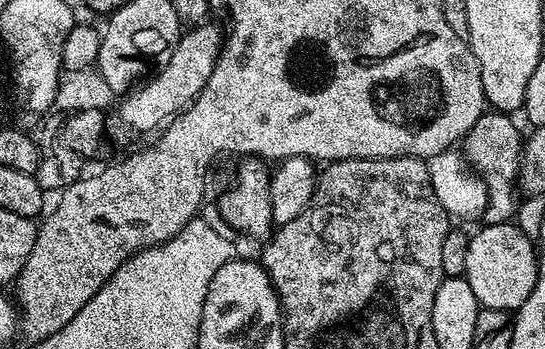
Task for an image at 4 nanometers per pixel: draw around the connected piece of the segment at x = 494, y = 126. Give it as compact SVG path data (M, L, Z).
M485 111L470 127L467 137L462 142L462 153L468 164L479 174L488 189L488 208L483 220L490 225L502 225L513 220L518 198L518 178L520 175L520 151L522 132L512 122L509 114L499 111Z

